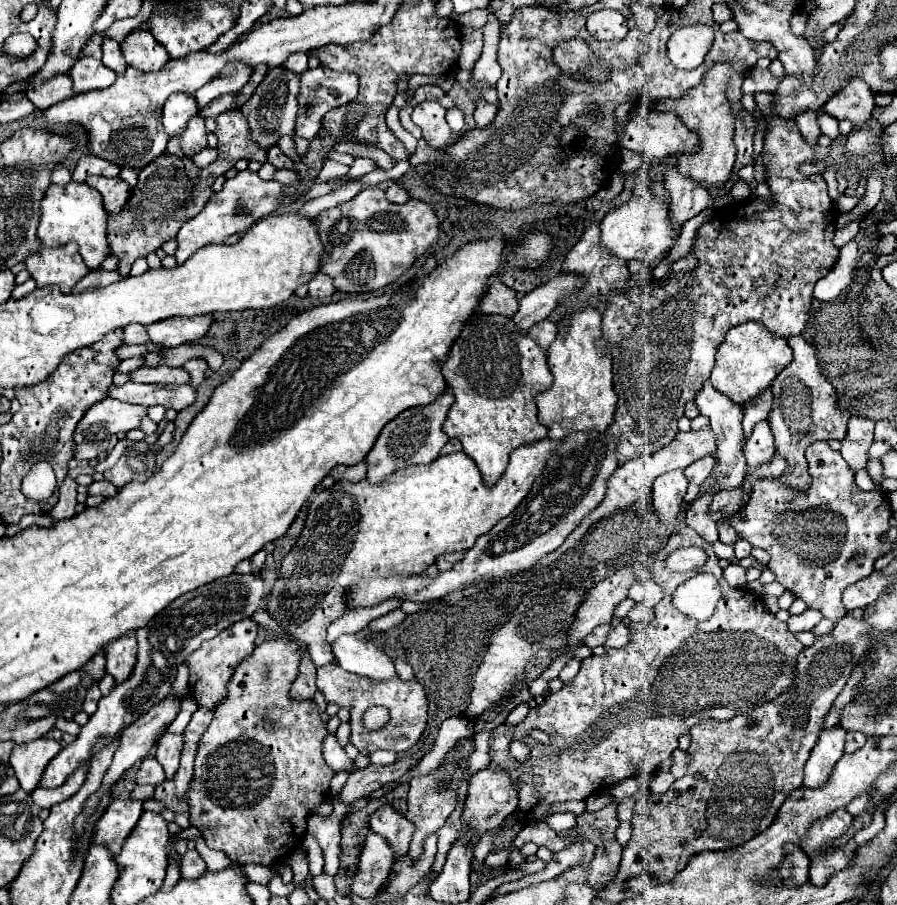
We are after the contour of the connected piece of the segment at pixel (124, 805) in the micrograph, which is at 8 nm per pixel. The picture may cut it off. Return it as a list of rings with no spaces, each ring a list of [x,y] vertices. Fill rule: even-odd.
[[[114,798],[106,806],[102,818],[98,818],[98,824],[94,824],[92,844],[106,844],[110,854],[116,856],[122,850],[126,836],[136,826],[140,814],[142,814],[142,802]]]

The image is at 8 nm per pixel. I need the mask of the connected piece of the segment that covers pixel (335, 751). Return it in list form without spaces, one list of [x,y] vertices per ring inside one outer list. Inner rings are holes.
[[[328,734],[328,738],[324,740],[324,760],[336,772],[352,768],[352,760],[346,756],[344,748],[338,744],[336,736],[332,736],[332,734]]]

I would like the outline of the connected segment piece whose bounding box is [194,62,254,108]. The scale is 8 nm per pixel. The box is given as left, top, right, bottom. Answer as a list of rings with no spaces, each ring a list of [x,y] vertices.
[[[226,64],[226,68],[222,70],[222,76],[216,76],[214,80],[210,80],[210,84],[206,84],[204,88],[200,88],[194,96],[198,98],[200,108],[204,108],[206,104],[210,104],[214,98],[226,94],[226,92],[240,92],[246,82],[250,80],[254,68],[246,68],[246,64]]]

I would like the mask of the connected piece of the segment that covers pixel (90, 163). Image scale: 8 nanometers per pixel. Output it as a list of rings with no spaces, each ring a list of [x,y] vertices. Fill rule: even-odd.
[[[86,154],[86,156],[82,156],[78,160],[78,166],[76,166],[74,174],[72,174],[72,180],[78,182],[78,184],[84,184],[86,178],[92,176],[92,174],[96,174],[96,176],[118,176],[120,168],[116,168],[114,164],[102,160],[98,156],[94,156],[94,154]]]

